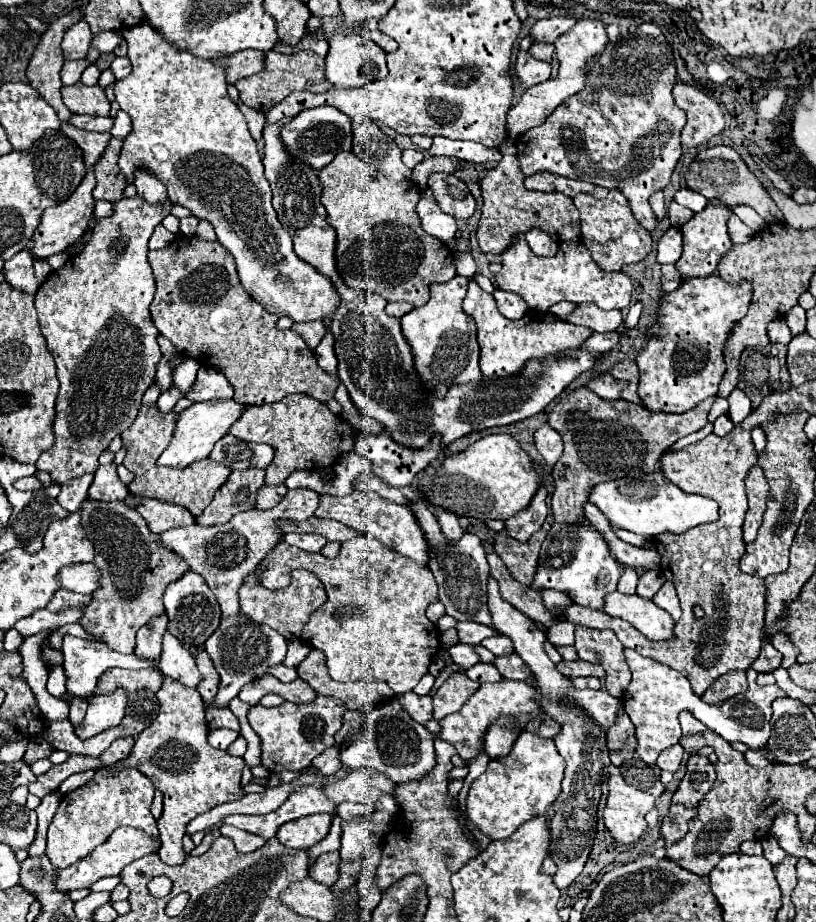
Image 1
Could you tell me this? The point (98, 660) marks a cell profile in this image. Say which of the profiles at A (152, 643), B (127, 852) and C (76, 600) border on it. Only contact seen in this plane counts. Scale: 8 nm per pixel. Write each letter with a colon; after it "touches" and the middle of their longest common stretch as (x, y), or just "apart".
A: touches (144, 658)
B: apart
C: apart

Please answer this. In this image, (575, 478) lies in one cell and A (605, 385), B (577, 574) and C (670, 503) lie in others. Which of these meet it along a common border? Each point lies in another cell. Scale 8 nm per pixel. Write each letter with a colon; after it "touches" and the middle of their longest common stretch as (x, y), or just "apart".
A: touches (600, 396)
B: touches (570, 523)
C: touches (619, 478)

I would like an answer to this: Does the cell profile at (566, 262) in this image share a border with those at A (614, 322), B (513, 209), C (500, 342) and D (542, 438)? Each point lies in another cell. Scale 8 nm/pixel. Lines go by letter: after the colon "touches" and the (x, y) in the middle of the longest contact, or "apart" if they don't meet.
A: touches (599, 306)
B: touches (511, 239)
C: touches (537, 311)
D: apart

